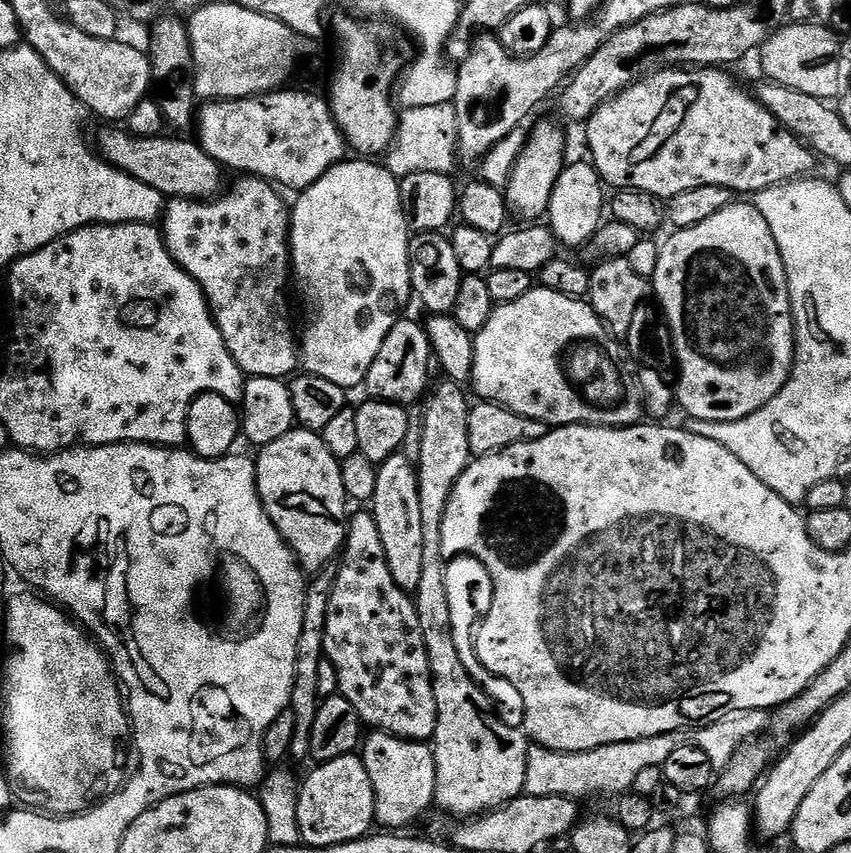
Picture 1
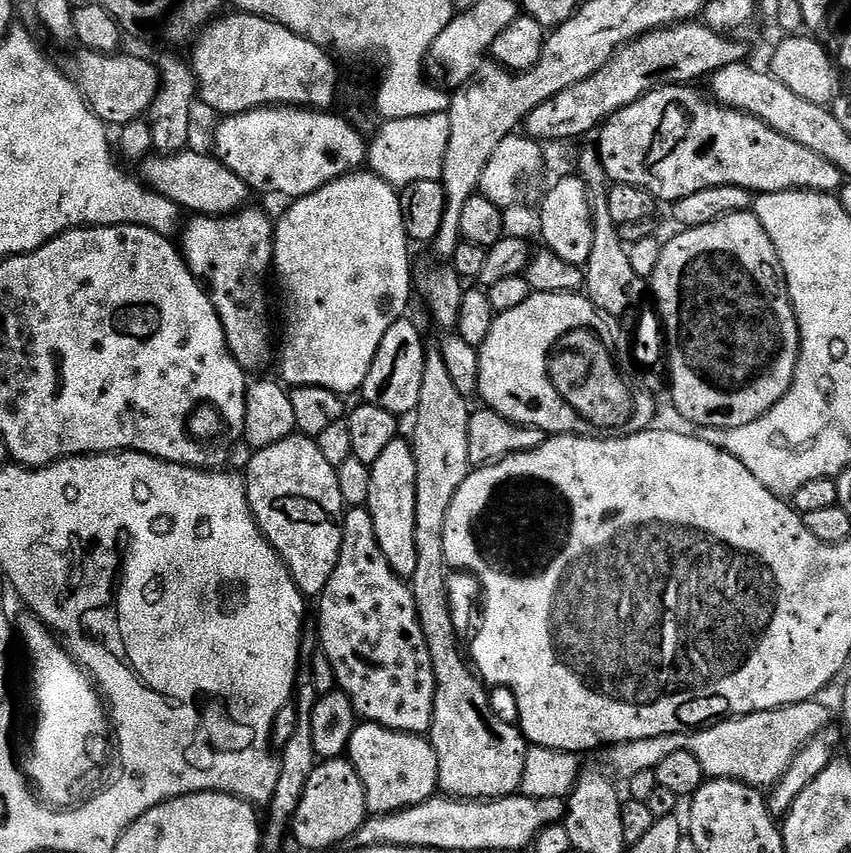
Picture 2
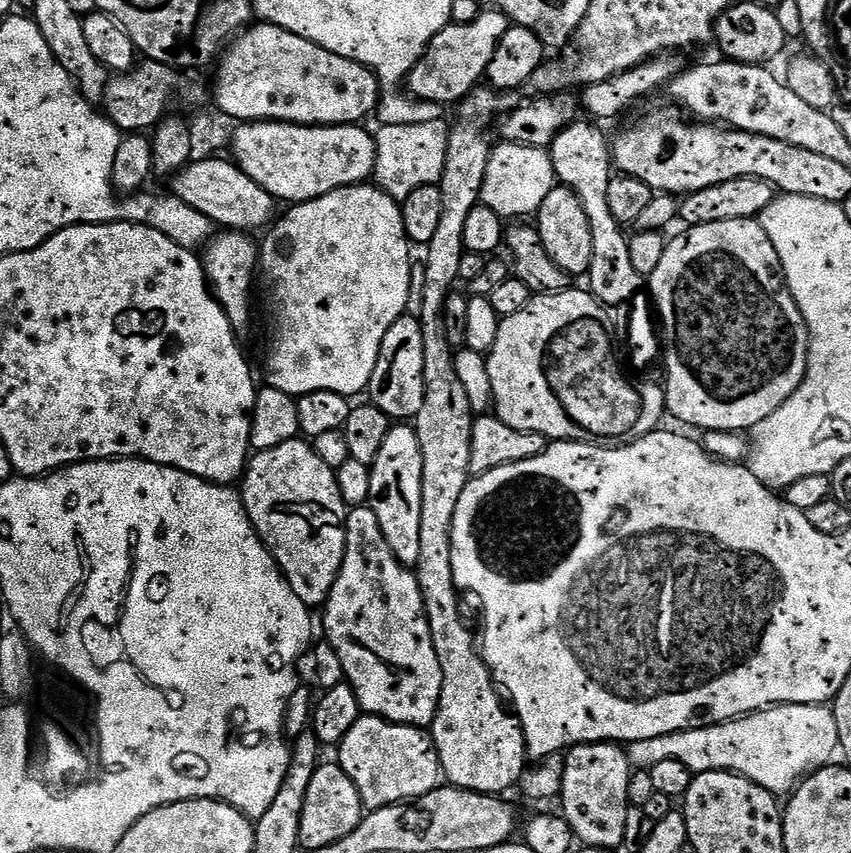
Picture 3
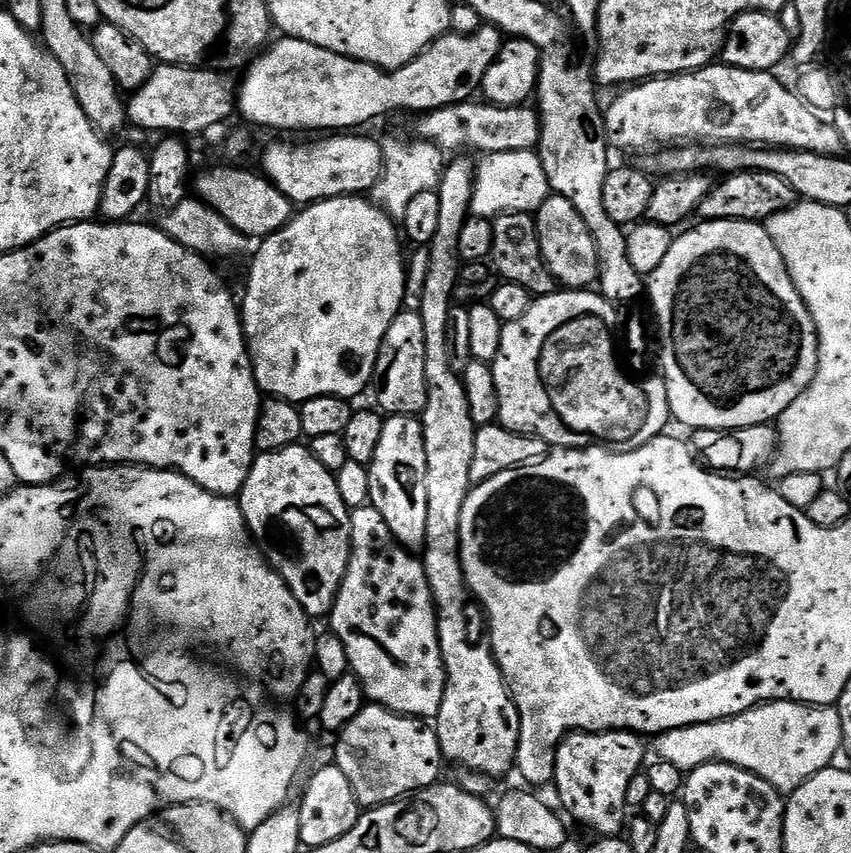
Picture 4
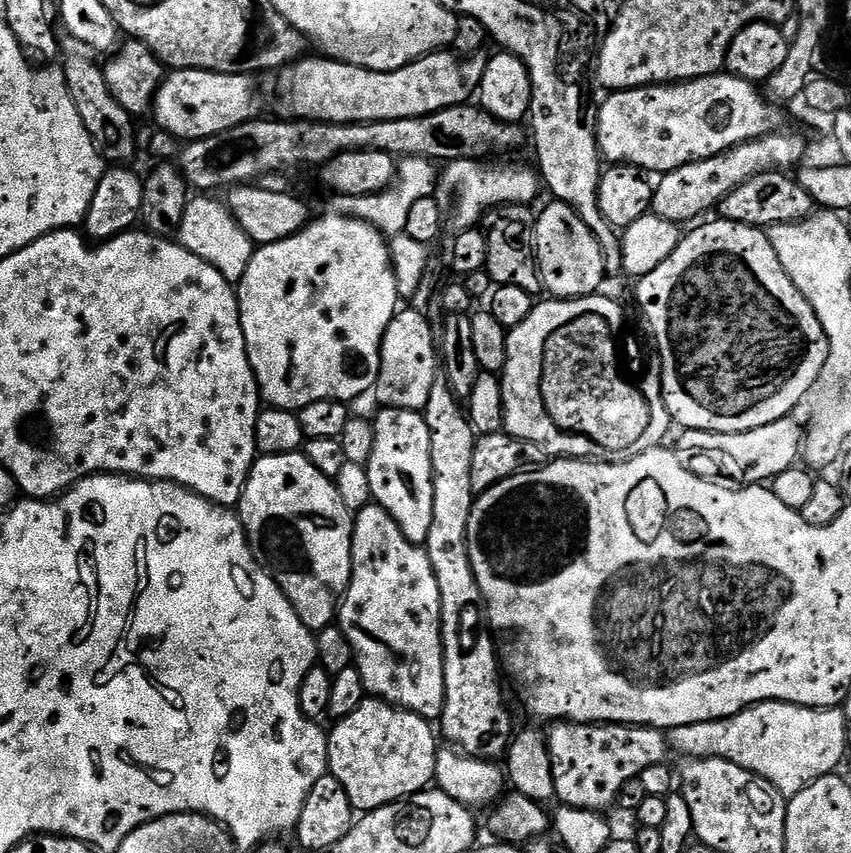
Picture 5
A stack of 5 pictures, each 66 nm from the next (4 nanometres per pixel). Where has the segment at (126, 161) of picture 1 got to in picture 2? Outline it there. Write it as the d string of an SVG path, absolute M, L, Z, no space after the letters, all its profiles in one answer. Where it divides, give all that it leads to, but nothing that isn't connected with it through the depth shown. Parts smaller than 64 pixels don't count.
M192 151L176 152L172 156L153 154L147 157L143 161L143 183L154 189L158 194L170 198L170 202L177 204L185 213L198 216L231 216L233 212L239 212L241 208L249 203L250 189L248 184L242 182L242 178L238 178L238 174L234 174L234 170L227 168L221 160L216 159L215 155L203 156L200 152Z

